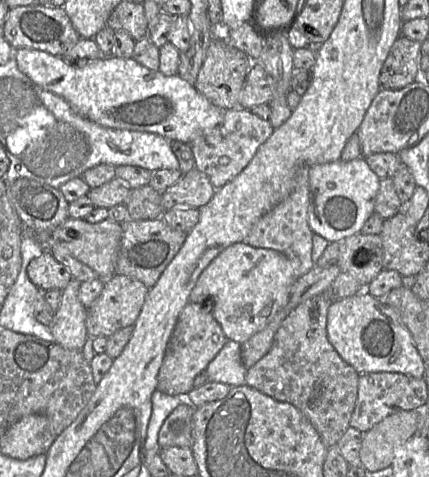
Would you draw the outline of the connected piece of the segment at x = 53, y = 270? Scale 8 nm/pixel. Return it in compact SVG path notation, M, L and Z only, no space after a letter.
M44 251L30 261L27 275L40 290L63 290L72 279L68 268L58 262L50 251Z

